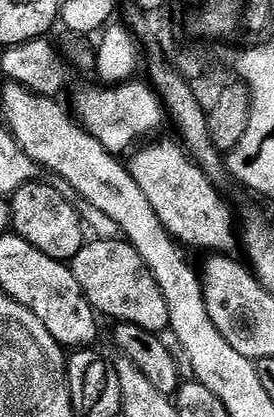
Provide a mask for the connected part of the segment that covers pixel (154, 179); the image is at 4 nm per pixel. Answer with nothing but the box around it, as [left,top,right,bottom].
[130,138,238,253]

